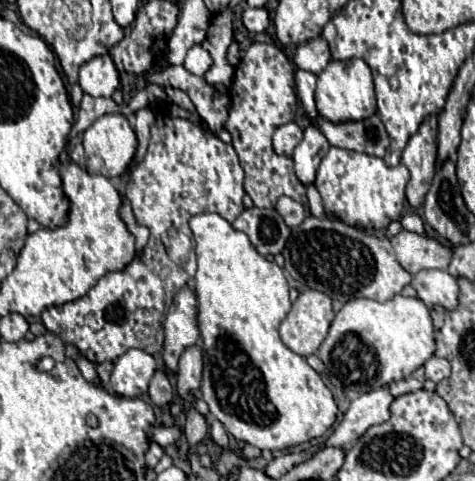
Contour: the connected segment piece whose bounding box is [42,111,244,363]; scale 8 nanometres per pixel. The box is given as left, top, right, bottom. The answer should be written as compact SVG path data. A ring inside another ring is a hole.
M158 113L154 125L150 127L150 145L146 157L130 171L126 183L126 199L130 199L130 207L138 225L150 229L150 241L142 253L142 259L134 259L122 273L104 275L84 297L64 303L62 307L48 307L42 313L42 321L48 331L60 335L64 343L70 343L80 349L80 353L92 363L116 361L124 351L136 347L148 353L158 353L162 349L164 339L164 317L168 307L172 305L174 295L186 285L190 277L196 273L196 255L194 255L194 239L188 227L186 215L214 212L223 216L226 221L234 221L242 211L244 197L244 171L238 163L238 155L230 143L220 141L216 135L206 133L206 125L198 127L186 119L172 119L168 113Z

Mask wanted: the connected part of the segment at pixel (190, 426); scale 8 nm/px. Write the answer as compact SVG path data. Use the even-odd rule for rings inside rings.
M188 411L186 415L186 425L184 425L184 435L188 445L198 445L208 433L208 423L198 411Z

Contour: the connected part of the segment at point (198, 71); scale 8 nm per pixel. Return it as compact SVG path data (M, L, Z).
M194 45L190 51L188 51L188 55L186 55L186 61L184 61L184 67L190 71L190 73L194 73L194 75L204 75L210 67L212 67L212 57L210 57L210 53L202 47L202 45Z

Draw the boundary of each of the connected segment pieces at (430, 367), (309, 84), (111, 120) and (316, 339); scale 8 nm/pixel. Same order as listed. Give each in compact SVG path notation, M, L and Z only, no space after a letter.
M430 357L426 361L424 369L426 369L426 379L430 379L434 383L440 383L442 379L446 379L450 375L450 363L440 357Z
M296 71L296 87L298 97L304 103L304 109L308 117L316 117L316 105L314 105L314 89L316 89L316 75L310 71Z
M112 113L112 115L102 115L84 131L82 145L86 149L86 159L88 159L86 171L112 179L112 177L122 177L124 173L128 173L132 159L136 155L138 139L136 139L134 129L130 127L128 117L120 115L120 113Z
M306 289L292 303L292 311L280 325L280 337L294 353L308 357L318 351L334 319L332 299L320 291Z

